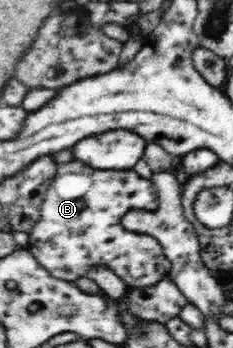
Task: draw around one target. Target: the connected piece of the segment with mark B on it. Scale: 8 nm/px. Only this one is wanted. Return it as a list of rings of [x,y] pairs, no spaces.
[[[75,160],[61,163],[56,175],[50,180],[44,196],[38,218],[33,230],[28,233],[27,248],[31,255],[39,261],[39,265],[53,278],[74,282],[87,274],[91,266],[108,266],[125,284],[135,286],[154,285],[160,278],[169,275],[171,263],[163,255],[163,247],[153,236],[145,233],[127,231],[121,225],[121,216],[131,209],[144,209],[155,212],[160,205],[159,190],[150,179],[141,178],[134,169],[131,170],[93,170],[91,166],[83,166],[83,162]]]

